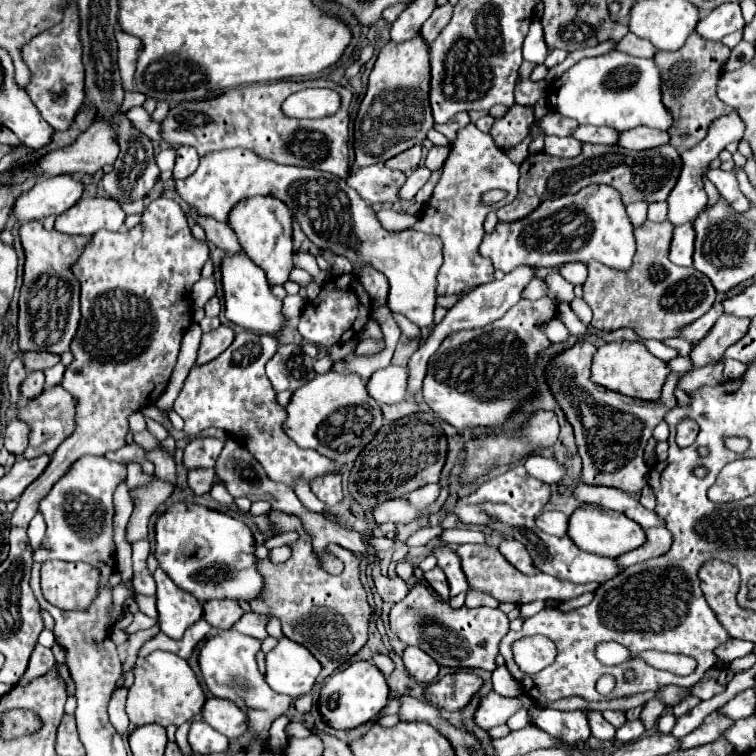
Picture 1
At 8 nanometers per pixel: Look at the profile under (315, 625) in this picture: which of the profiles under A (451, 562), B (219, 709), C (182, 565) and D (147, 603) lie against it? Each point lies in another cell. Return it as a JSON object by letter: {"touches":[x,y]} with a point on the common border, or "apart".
{"A":"apart","B":"apart","C":{"touches":[262,578]},"D":"apart"}

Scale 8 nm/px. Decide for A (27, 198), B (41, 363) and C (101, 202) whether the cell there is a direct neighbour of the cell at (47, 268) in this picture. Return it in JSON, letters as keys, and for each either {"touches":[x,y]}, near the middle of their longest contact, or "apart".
{"A":{"touches":[31,220]},"B":{"touches":[41,351]},"C":{"touches":[71,234]}}

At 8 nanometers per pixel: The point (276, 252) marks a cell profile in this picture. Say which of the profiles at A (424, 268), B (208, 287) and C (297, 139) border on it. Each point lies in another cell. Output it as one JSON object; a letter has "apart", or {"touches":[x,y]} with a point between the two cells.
{"A":{"touches":[261,195]},"B":"apart","C":"apart"}

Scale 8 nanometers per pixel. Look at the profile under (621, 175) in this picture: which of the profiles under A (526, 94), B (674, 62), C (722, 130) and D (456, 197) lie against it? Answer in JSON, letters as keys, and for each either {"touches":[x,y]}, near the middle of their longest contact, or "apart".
{"A":"apart","B":{"touches":[674,146]},"C":{"touches":[677,176]},"D":{"touches":[518,190]}}

